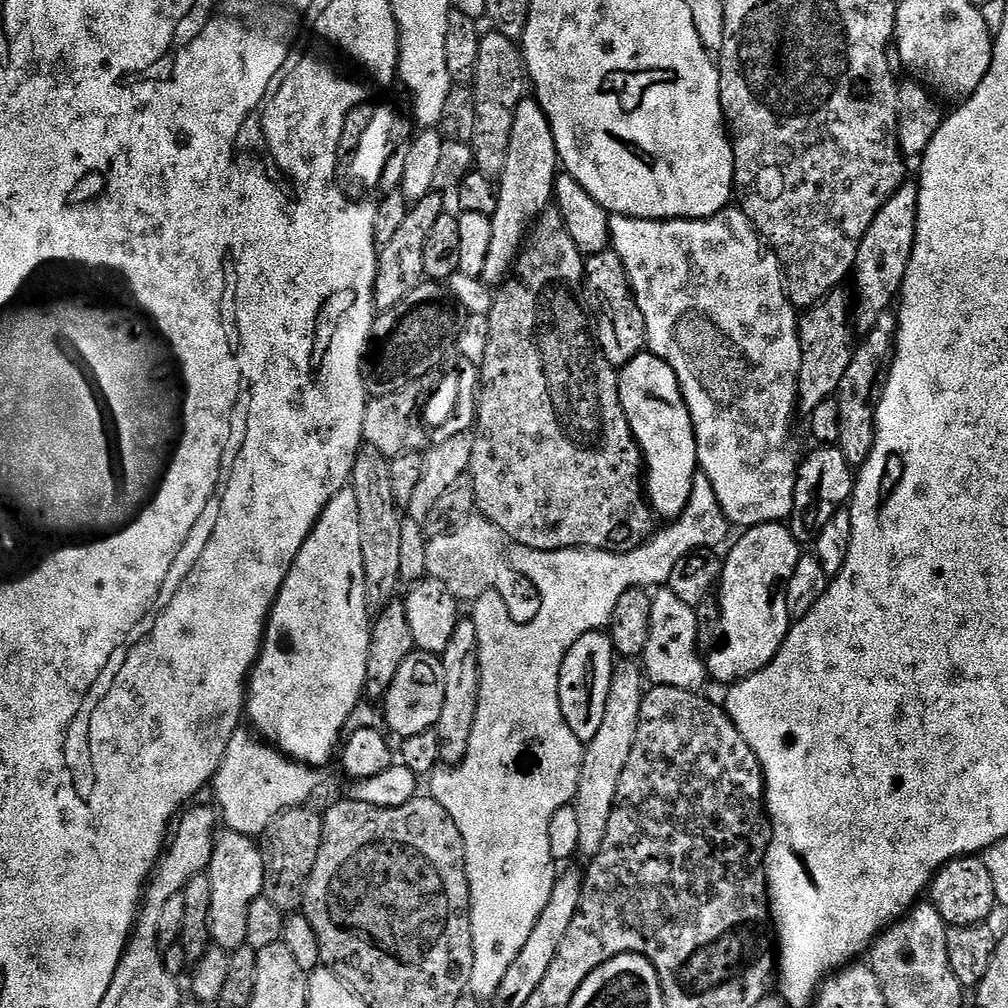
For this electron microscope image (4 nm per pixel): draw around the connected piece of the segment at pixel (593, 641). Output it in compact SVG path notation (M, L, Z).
M604 630L587 632L585 636L578 638L578 642L574 642L574 646L570 646L568 653L564 655L558 682L562 718L566 726L570 726L574 738L578 738L585 746L602 727L602 717L606 715L606 694L610 694L613 667L612 637Z

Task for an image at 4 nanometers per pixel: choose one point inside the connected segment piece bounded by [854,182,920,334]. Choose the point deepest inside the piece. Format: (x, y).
(883, 258)

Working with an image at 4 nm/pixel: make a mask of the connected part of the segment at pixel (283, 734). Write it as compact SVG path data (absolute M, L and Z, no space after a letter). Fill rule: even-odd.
M346 486L316 519L316 525L302 550L298 550L298 558L294 558L280 593L272 603L264 629L264 643L246 685L247 723L249 720L253 724L251 727L285 756L313 769L322 769L332 756L332 747L341 743L344 723L350 712L365 695L366 654L371 637L366 574L362 570L358 500L354 498L351 487Z

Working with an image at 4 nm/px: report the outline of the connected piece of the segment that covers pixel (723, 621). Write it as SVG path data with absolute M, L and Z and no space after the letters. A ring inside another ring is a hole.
M784 522L760 524L739 535L740 541L723 557L724 569L720 571L720 645L706 656L707 675L723 686L731 686L765 668L783 646L790 627L787 584L802 555L801 545Z

